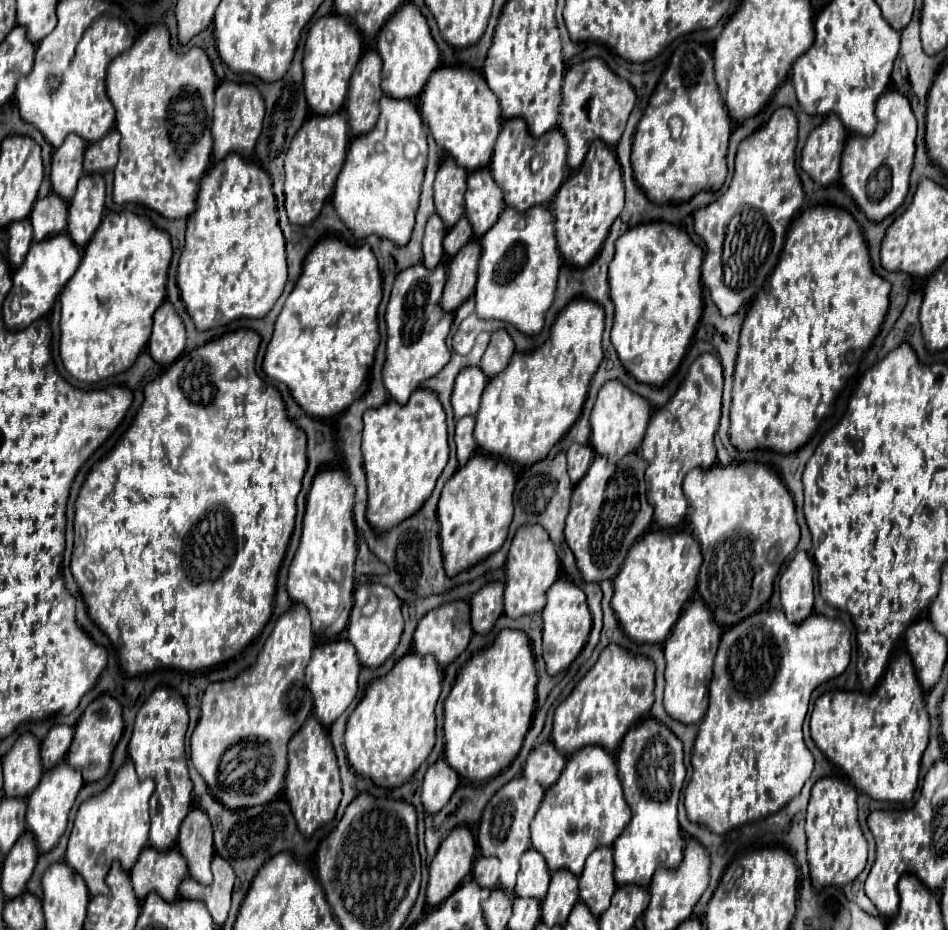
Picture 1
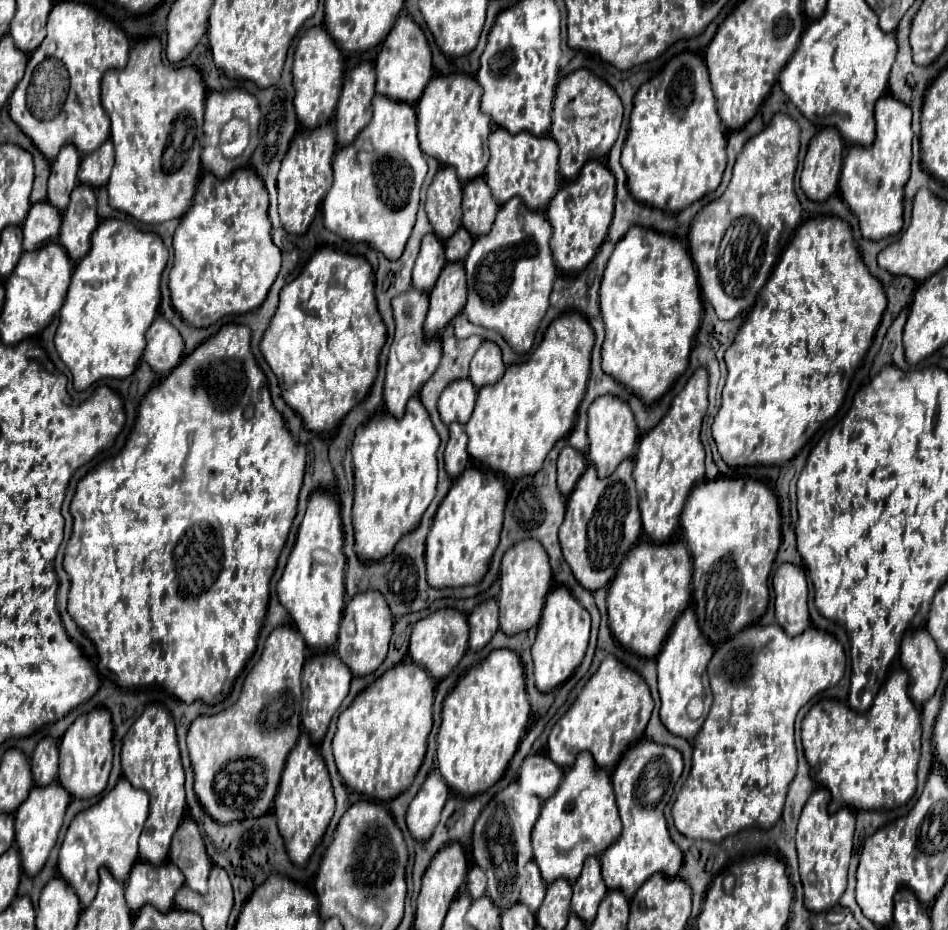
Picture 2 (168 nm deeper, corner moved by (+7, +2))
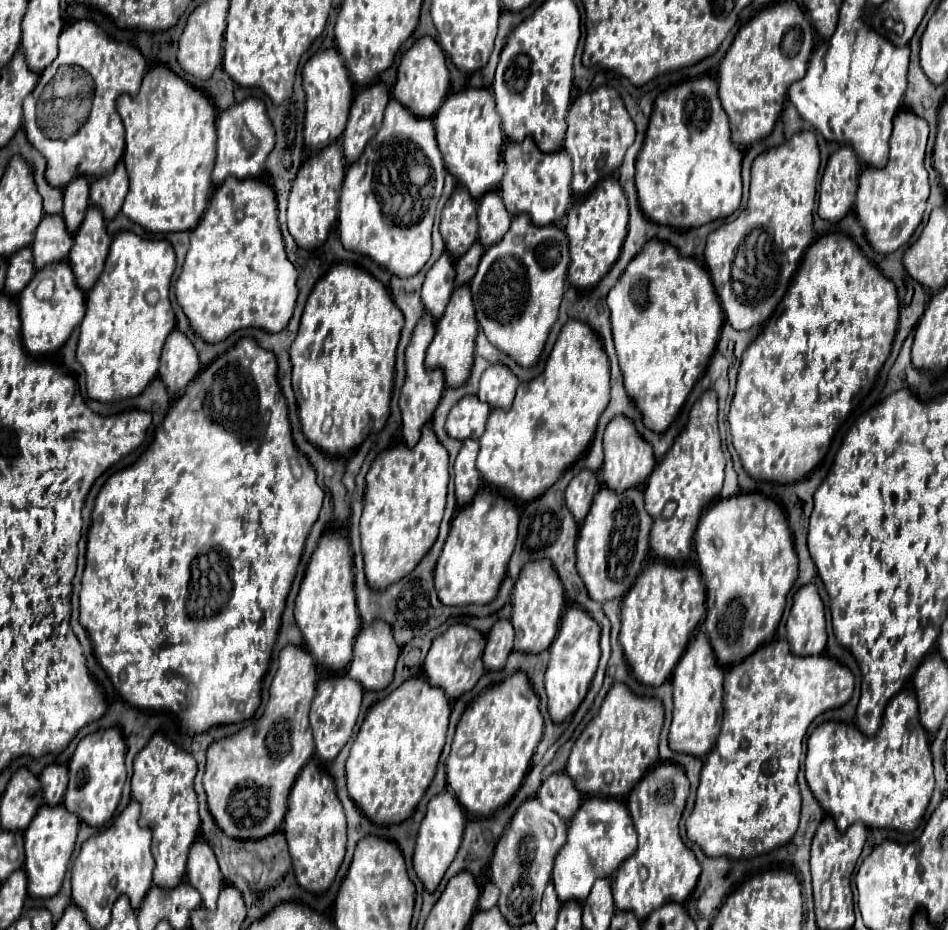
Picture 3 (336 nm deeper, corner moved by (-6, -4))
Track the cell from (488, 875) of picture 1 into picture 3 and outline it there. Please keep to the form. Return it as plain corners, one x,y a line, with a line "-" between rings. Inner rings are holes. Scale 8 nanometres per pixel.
488,882
480,894
480,908
482,910
490,910
494,904
498,902
498,890
494,882

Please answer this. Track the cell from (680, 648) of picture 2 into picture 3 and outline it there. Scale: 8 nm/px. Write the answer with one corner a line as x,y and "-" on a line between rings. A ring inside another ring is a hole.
696,634
672,672
674,716
668,736
672,750
694,754
698,758
704,758
710,752
712,744
720,734
720,722
724,714
722,680
724,672
716,662
716,656
712,654
712,648
708,646
708,638
704,634

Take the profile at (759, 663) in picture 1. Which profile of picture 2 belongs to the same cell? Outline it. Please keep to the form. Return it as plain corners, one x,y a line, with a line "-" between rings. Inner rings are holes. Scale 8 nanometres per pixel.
749,626
727,644
721,644
709,662
713,706
693,740
693,766
675,804
673,820
683,836
719,842
745,828
771,828
783,814
789,782
797,772
793,724
797,712
821,690
835,686
845,672
843,646
827,632
807,628
799,636
787,636
779,626

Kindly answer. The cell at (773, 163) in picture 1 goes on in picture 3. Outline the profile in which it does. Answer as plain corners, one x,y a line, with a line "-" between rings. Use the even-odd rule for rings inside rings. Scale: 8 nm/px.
798,132
784,144
762,152
752,164
752,182
750,182
750,198
744,214
736,220
714,230
706,240
706,266
712,276
714,288
718,292
722,310
726,320
734,330
748,330
752,326
764,324
776,304
788,290
788,284
804,256
806,248
814,238
814,198
816,198
816,176
820,168
820,150
816,144
816,136
812,132

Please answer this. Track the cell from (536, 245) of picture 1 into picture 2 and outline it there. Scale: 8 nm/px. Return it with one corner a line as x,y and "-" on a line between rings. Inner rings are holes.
509,200
499,208
495,228
487,236
477,236
463,260
469,292
463,312
469,322
497,330
517,354
531,350
539,322
549,308
549,294
557,274
549,238
551,224
547,224
543,212
527,212
519,200

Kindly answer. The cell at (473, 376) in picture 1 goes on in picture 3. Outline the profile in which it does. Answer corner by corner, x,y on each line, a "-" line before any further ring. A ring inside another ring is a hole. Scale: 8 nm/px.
476,396
462,398
448,414
446,432
458,440
466,440
466,438
478,440
484,432
488,414
490,414
490,406
486,402
480,402
480,398

